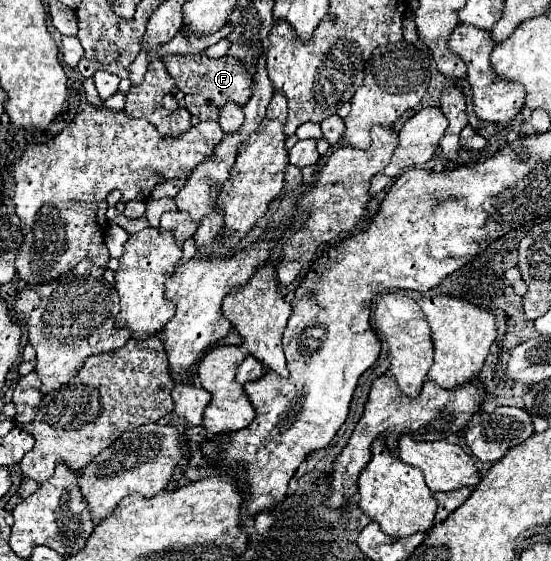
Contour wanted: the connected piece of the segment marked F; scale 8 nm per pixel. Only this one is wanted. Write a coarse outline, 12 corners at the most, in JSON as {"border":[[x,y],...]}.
{"border":[[164,59],[200,121],[244,105],[252,79],[236,59]]}

